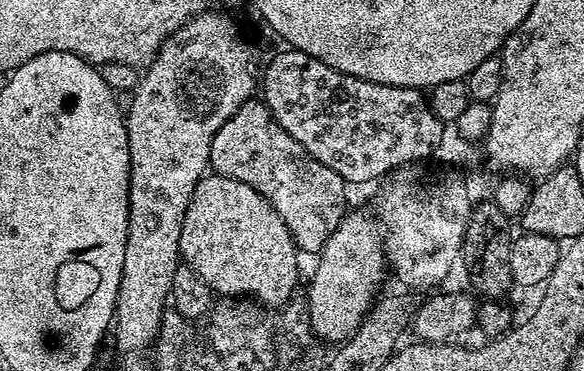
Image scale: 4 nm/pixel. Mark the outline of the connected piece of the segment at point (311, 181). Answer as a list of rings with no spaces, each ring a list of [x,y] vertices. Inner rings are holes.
[[[263,100],[245,101],[220,128],[214,135],[208,163],[213,174],[238,179],[238,183],[254,187],[258,195],[265,197],[270,207],[278,211],[282,223],[286,223],[297,250],[319,254],[346,216],[344,204],[348,197],[344,194],[346,183],[342,175],[309,155],[306,147],[272,118]]]

